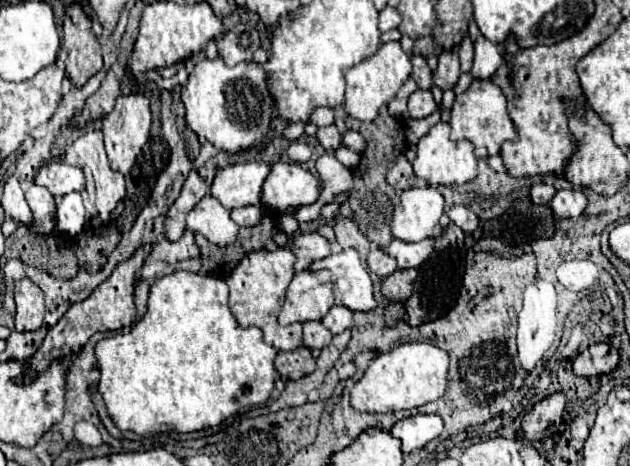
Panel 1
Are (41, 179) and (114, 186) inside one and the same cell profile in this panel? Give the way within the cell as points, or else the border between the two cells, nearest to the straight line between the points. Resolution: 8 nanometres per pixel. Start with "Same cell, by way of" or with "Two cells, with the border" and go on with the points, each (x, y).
Two cells, with the border (62, 158), (62, 160), (66, 164), (77, 166), (78, 168), (81, 168), (83, 170), (83, 174), (85, 175), (85, 185), (80, 190), (80, 192)

